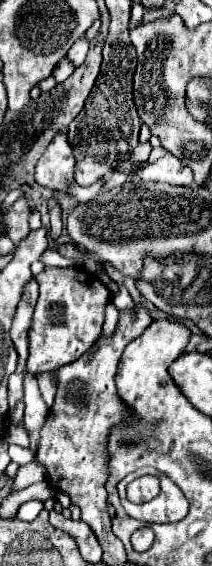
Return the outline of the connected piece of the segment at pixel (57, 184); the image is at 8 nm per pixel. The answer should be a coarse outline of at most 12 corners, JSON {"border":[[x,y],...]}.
{"border":[[54,137],[36,163],[36,183],[62,191],[72,183],[74,155]]}

